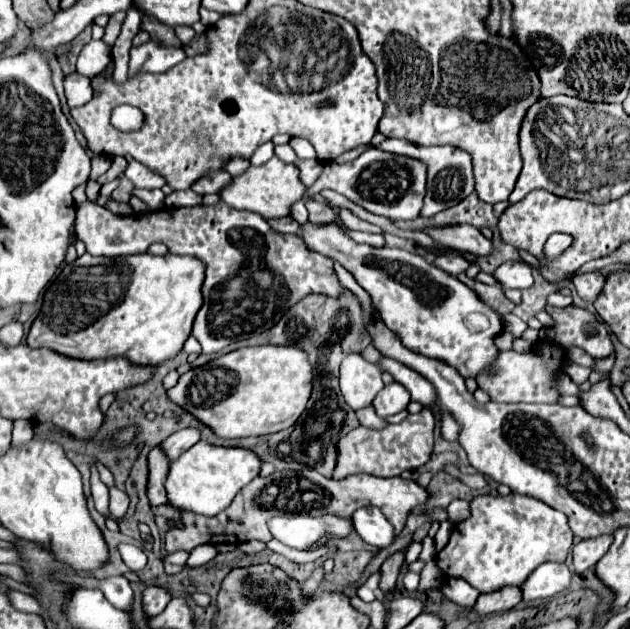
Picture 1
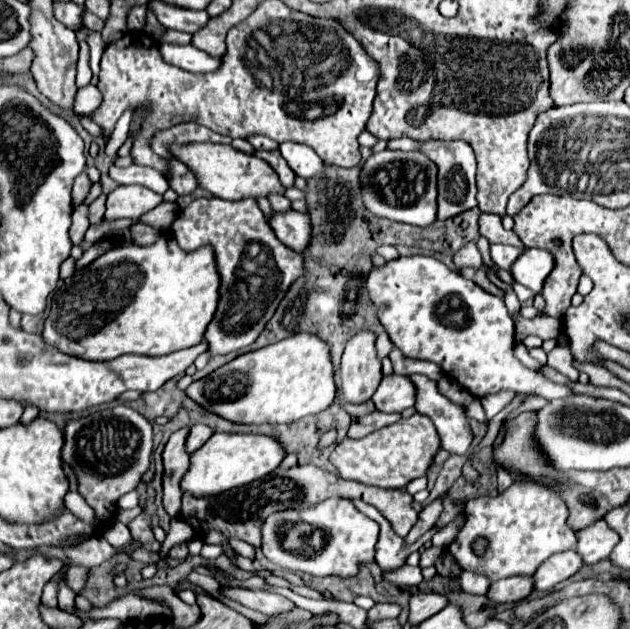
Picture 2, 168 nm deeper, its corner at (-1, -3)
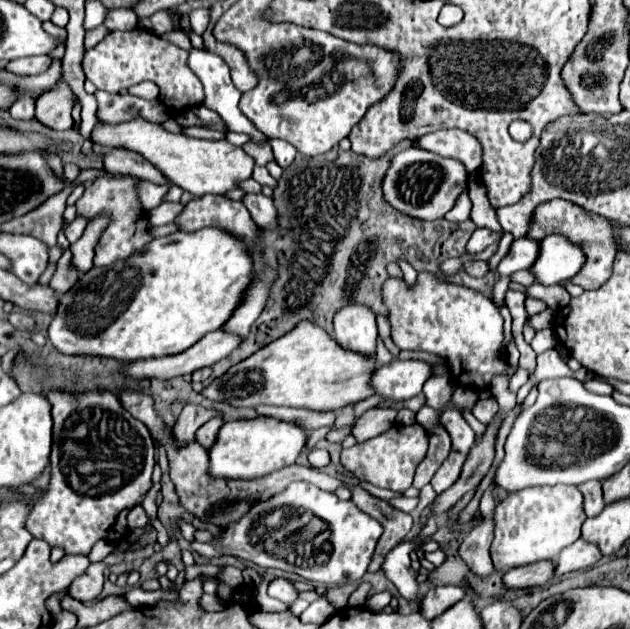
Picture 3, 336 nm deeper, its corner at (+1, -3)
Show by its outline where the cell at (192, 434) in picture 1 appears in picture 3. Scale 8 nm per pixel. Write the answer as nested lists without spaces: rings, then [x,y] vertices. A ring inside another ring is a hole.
[[[220,417],[210,419],[208,423],[204,423],[204,425],[196,431],[196,441],[200,441],[200,445],[204,445],[204,447],[208,449],[208,447],[214,443],[220,425],[222,425],[222,419],[220,419]]]

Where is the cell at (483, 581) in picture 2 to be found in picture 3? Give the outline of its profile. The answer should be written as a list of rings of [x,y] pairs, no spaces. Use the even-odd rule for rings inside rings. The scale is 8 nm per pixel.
[[[488,487],[480,501],[480,511],[484,515],[484,521],[474,527],[472,531],[464,533],[464,541],[460,543],[460,557],[466,561],[470,571],[478,577],[492,575],[494,567],[490,561],[490,543],[492,543],[492,511],[496,507],[496,501],[492,497],[492,487]]]

